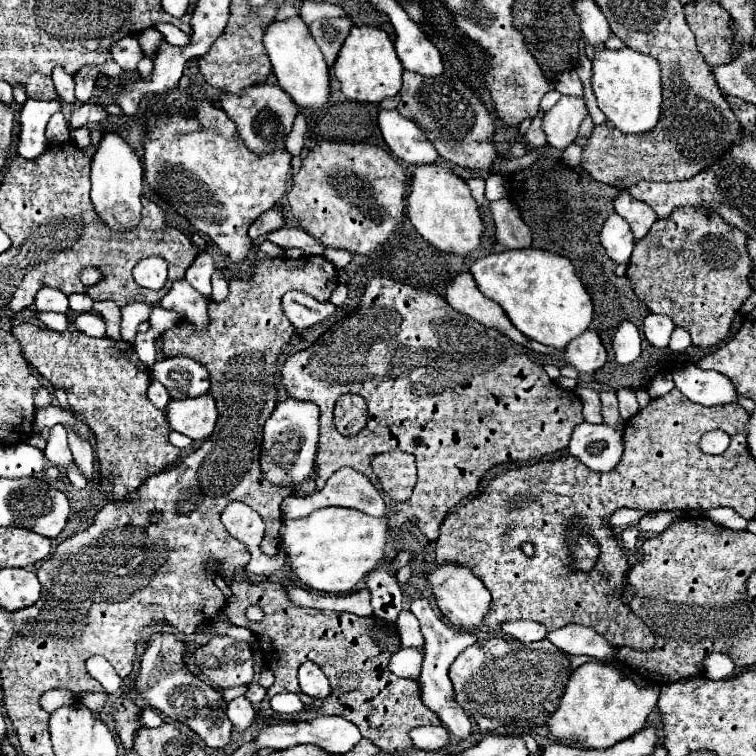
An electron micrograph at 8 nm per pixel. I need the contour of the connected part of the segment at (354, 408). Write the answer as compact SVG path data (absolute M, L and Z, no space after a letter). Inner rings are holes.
M343 395L335 407L337 429L343 435L355 435L367 423L367 405L359 395Z

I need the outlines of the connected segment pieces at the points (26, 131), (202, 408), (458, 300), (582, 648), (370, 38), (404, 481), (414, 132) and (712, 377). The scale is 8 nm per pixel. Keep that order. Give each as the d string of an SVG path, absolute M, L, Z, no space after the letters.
M27 99L27 103L19 113L17 153L23 159L37 159L47 149L45 127L57 109L61 109L59 101Z
M209 393L187 399L171 399L165 407L167 421L173 431L203 441L213 433L217 421L217 407Z
M467 269L459 271L459 275L455 275L455 279L451 279L451 283L447 283L445 299L455 311L483 323L485 327L497 329L499 333L507 335L511 341L515 341L519 345L527 343L527 337L523 337L523 333L519 335L519 331L515 331L515 327L511 327L511 321L507 319L507 315L503 315L503 309L499 309L497 303L487 299L477 289L475 279Z
M567 625L567 627L559 627L559 629L555 629L555 631L549 631L547 633L547 639L557 647L557 649L561 649L561 651L565 651L565 653L569 653L569 655L587 655L587 657L595 657L595 659L601 659L601 661L615 661L615 663L619 663L617 659L615 659L615 647L613 645L609 645L607 643L607 639L603 639L599 633L595 633L591 627L585 627L585 625Z
M371 25L351 29L351 35L345 39L333 65L333 75L341 83L341 91L347 99L363 103L381 103L385 97L397 95L403 85L403 65L399 63L389 35L383 29Z
M399 449L379 453L375 461L371 461L371 467L381 489L391 499L403 502L410 498L417 480L415 458L411 453Z
M379 109L377 123L385 143L401 161L409 165L439 161L439 155L425 133L419 131L419 127L411 119L399 115L395 109Z
M693 363L673 371L675 387L693 403L711 407L733 403L737 393L727 377L717 371L701 371Z

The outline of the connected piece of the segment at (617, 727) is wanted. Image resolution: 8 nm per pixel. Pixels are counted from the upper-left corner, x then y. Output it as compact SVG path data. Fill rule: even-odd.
M585 663L569 677L565 693L545 727L557 739L573 741L587 749L607 749L641 731L649 713L657 707L657 699L659 687L637 687L613 665Z

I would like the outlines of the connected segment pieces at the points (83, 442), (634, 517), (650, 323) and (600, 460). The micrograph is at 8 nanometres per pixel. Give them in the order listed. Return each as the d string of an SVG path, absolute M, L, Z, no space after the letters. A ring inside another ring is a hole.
M67 429L69 433L69 449L73 453L73 459L75 463L81 467L81 471L85 473L87 479L91 479L91 473L93 473L93 447L91 443L79 435L75 429Z
M619 509L617 513L611 515L609 519L609 527L629 527L639 523L639 519L645 515L645 511L637 511L637 509Z
M649 313L645 319L643 319L643 333L645 333L645 339L663 349L667 347L669 343L669 337L671 337L671 331L673 331L673 321L665 315L655 315L655 313Z
M581 423L571 435L569 453L593 471L611 471L623 455L623 427Z

